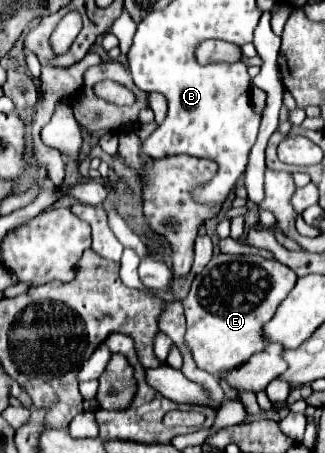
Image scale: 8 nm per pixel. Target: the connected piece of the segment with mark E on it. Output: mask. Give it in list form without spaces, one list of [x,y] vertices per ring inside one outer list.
[[[230,254],[214,256],[206,264],[206,268],[200,274],[196,274],[188,296],[182,300],[184,316],[188,322],[184,340],[196,366],[210,374],[220,374],[224,370],[238,368],[240,364],[248,362],[252,354],[260,352],[266,346],[262,336],[262,326],[274,316],[278,304],[294,288],[296,280],[298,276],[288,266],[276,260],[264,260],[260,256],[230,256]]]

